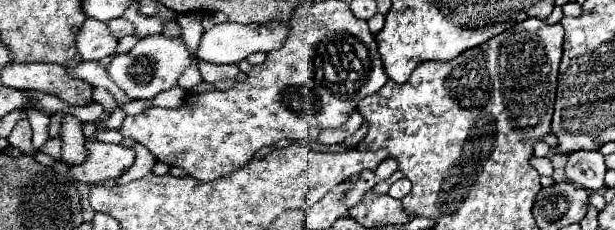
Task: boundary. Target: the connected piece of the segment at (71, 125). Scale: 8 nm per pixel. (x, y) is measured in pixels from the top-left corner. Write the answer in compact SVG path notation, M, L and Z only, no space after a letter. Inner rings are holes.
M62 113L62 125L60 125L60 139L62 139L62 161L68 165L78 165L86 157L84 149L84 133L82 123L74 117L68 117L68 113Z

